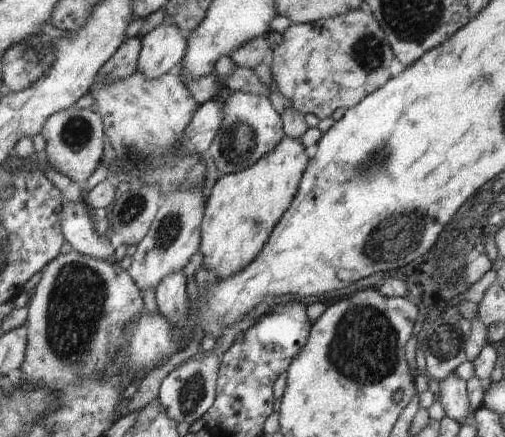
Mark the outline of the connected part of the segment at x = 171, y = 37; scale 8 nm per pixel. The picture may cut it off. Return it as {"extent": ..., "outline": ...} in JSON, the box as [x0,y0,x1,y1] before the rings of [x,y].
{"extent":[136,19,187,79],"outline":[[[168,19],[143,36],[136,72],[146,79],[156,79],[175,70],[187,48],[186,36]]]}

